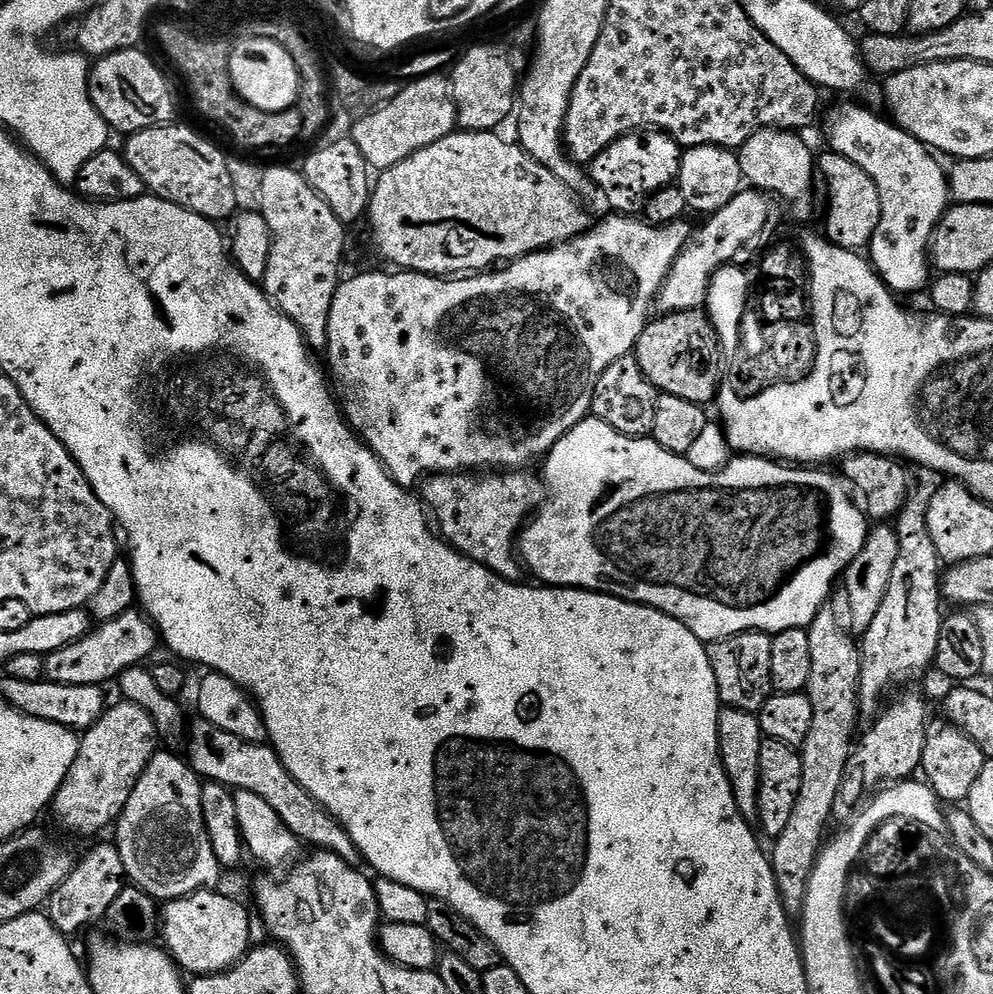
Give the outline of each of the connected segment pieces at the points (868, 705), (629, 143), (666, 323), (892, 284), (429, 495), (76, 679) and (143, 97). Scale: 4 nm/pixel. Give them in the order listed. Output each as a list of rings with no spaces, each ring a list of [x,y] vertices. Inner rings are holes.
[[[927,470],[921,471],[920,474],[920,481],[917,484],[915,481],[908,501],[904,503],[904,507],[900,509],[894,520],[894,527],[900,539],[898,542],[898,562],[894,562],[894,574],[890,574],[890,586],[886,586],[886,598],[882,598],[882,607],[878,610],[878,615],[874,617],[859,641],[860,665],[862,666],[860,711],[864,714],[877,711],[876,703],[879,702],[880,695],[887,688],[892,688],[895,684],[904,684],[907,680],[918,679],[928,667],[929,669],[933,667],[936,659],[942,621],[942,613],[940,614],[940,604],[942,605],[942,561],[938,549],[934,547],[934,538],[930,538],[928,504],[932,500],[932,495],[936,493],[938,480],[933,473]]]
[[[641,130],[619,136],[598,154],[590,165],[590,175],[597,189],[608,199],[613,213],[636,214],[648,197],[660,188],[669,187],[680,175],[682,149],[678,141],[659,130]]]
[[[707,311],[666,312],[657,317],[645,324],[634,349],[642,374],[650,378],[657,393],[674,394],[674,398],[686,398],[686,402],[711,405],[720,390],[722,353],[720,336]]]
[[[836,104],[828,112],[828,145],[827,147],[833,152],[842,154],[846,158],[850,158],[850,162],[854,162],[858,166],[862,166],[862,170],[866,170],[866,174],[870,174],[870,178],[878,186],[880,191],[880,201],[882,202],[882,214],[878,218],[878,230],[874,230],[874,238],[870,245],[870,263],[877,272],[880,273],[881,280],[892,289],[893,293],[901,294],[900,292],[920,292],[929,287],[930,284],[930,241],[934,233],[936,233],[936,227],[938,222],[944,216],[945,212],[950,207],[950,176],[938,161],[937,157],[926,147],[921,144],[919,140],[916,140],[909,134],[904,132],[897,126],[891,119],[885,118],[883,120],[880,116],[875,116],[868,108],[859,108],[856,104]]]
[[[496,470],[491,474],[477,475],[480,476],[477,480],[472,477],[475,475],[468,472],[433,474],[423,481],[422,500],[430,509],[435,523],[438,525],[439,535],[464,556],[470,557],[479,564],[485,564],[494,574],[513,582],[525,579],[526,572],[517,555],[518,537],[526,521],[537,511],[538,501],[542,496],[541,477],[537,473],[535,476],[534,473],[528,471],[532,470]]]
[[[133,610],[113,620],[103,621],[93,627],[78,642],[62,646],[44,657],[44,674],[47,679],[66,686],[107,685],[107,680],[115,681],[127,668],[135,668],[151,661],[156,647],[161,647],[162,637],[156,625],[143,611]]]
[[[139,47],[124,48],[108,56],[99,57],[91,65],[88,89],[92,105],[102,114],[109,129],[116,128],[123,134],[141,132],[171,124],[177,119],[176,104],[172,101],[172,88],[164,72]]]

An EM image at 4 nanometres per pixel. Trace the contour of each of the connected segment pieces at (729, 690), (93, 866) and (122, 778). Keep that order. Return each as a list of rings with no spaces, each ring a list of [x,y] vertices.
[[[739,632],[725,640],[713,640],[707,645],[714,682],[718,686],[721,705],[743,712],[759,713],[774,689],[770,678],[770,646],[772,636],[766,632]]]
[[[115,843],[96,844],[84,857],[77,859],[72,872],[52,891],[46,905],[46,915],[54,927],[65,936],[75,937],[75,932],[83,928],[91,929],[105,919],[107,910],[114,904],[118,894],[126,887],[126,877],[122,866],[122,854]]]
[[[127,702],[119,703],[113,708],[112,705],[105,707],[102,718],[98,718],[98,722],[94,722],[94,726],[90,726],[88,731],[79,737],[80,749],[74,758],[74,766],[70,766],[62,786],[51,802],[50,808],[51,811],[56,811],[57,822],[68,832],[92,836],[103,828],[111,829],[119,820],[126,802],[130,802],[130,794],[138,778],[142,778],[142,770],[158,750],[156,724],[150,718],[150,714],[146,714],[142,706],[134,706]]]

